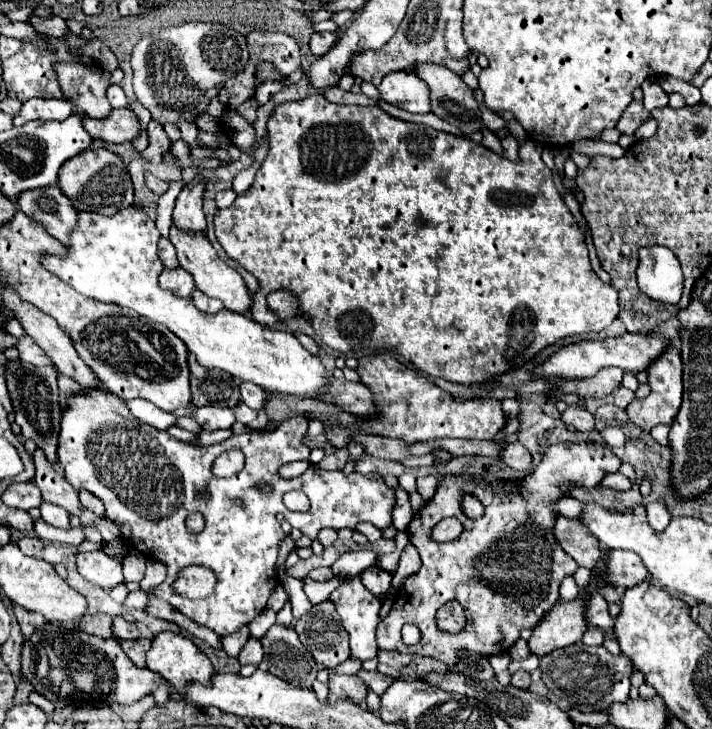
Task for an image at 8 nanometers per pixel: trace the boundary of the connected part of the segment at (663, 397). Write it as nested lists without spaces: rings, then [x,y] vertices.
[[[669,347],[657,361],[655,365],[651,365],[647,369],[649,373],[649,387],[651,387],[651,395],[647,399],[639,399],[639,401],[631,401],[625,409],[629,421],[633,425],[637,425],[639,429],[643,429],[645,433],[649,433],[655,425],[667,423],[671,425],[679,407],[681,407],[681,395],[683,395],[683,365],[681,365],[681,353],[675,347]]]

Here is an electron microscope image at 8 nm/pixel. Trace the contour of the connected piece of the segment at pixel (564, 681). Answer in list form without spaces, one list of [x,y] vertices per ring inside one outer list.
[[[575,643],[549,655],[541,657],[541,679],[557,695],[569,699],[569,703],[579,711],[605,711],[613,701],[625,701],[629,697],[629,677],[631,663],[619,655],[613,657],[605,647],[589,647],[585,643]]]

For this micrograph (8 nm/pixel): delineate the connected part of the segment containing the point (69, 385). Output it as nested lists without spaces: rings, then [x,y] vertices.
[[[59,375],[59,403],[65,407],[65,403],[67,403],[67,397],[71,395],[71,393],[79,393],[81,391],[81,385],[79,383],[75,383],[71,377],[67,377],[67,375]]]

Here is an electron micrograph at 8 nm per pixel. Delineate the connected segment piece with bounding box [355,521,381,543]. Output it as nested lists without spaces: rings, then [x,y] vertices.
[[[361,521],[361,523],[357,523],[357,527],[355,527],[357,531],[361,531],[367,539],[369,539],[369,543],[375,543],[377,539],[381,539],[381,531],[375,527],[375,525],[371,525],[371,523],[365,523],[365,521]]]

